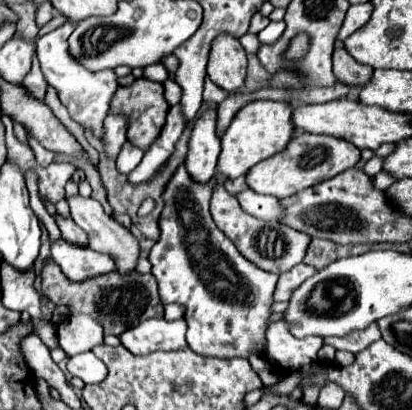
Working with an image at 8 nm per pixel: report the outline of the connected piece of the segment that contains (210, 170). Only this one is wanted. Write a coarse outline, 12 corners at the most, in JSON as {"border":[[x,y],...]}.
{"border":[[207,110],[195,124],[185,168],[205,184],[215,176],[221,144],[217,112]]}

